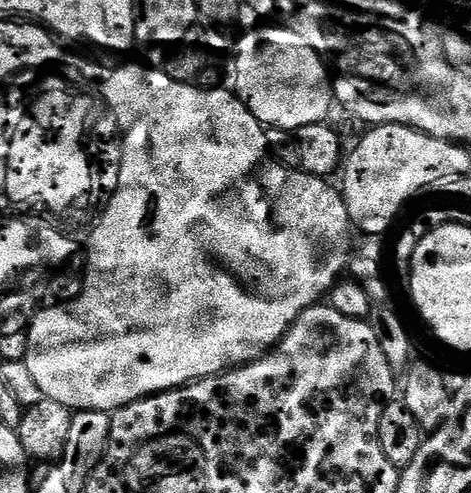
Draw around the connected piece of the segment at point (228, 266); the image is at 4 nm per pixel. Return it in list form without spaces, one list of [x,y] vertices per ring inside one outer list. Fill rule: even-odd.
[[[130,63],[105,76],[108,97],[127,135],[128,166],[122,170],[122,187],[116,192],[118,199],[107,224],[103,224],[90,239],[90,284],[86,287],[86,295],[82,295],[82,300],[74,303],[74,307],[66,307],[63,311],[46,311],[38,323],[29,327],[30,332],[24,341],[24,362],[45,398],[60,401],[60,405],[69,407],[74,413],[113,413],[119,407],[127,407],[138,399],[147,399],[149,395],[159,395],[161,391],[185,387],[195,379],[206,379],[210,375],[220,375],[235,367],[255,363],[281,343],[296,320],[302,316],[302,311],[315,306],[321,300],[318,298],[321,295],[323,298],[339,282],[352,255],[352,224],[341,190],[335,184],[333,187],[321,175],[310,175],[307,171],[285,167],[278,162],[270,154],[266,140],[267,128],[243,105],[233,90],[203,91],[194,83],[178,83],[168,77],[165,70],[150,65],[141,66]]]

